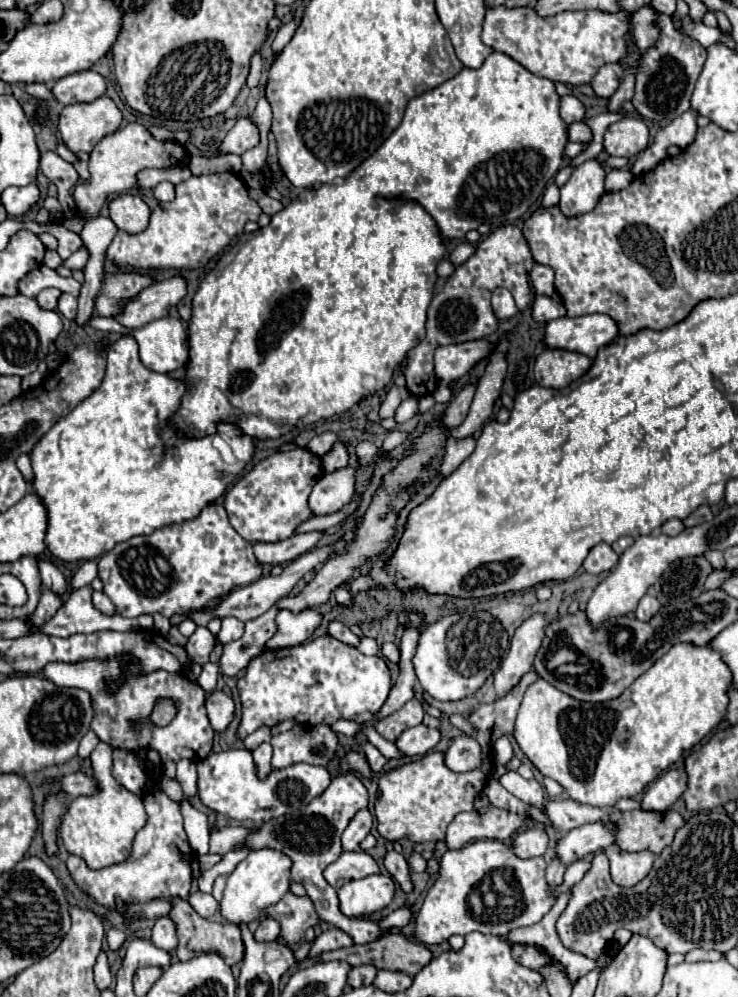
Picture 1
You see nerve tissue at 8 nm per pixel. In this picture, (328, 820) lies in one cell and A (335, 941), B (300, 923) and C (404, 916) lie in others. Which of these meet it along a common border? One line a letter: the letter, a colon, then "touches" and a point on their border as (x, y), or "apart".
A: touches (343, 931)
B: touches (315, 908)
C: touches (379, 928)

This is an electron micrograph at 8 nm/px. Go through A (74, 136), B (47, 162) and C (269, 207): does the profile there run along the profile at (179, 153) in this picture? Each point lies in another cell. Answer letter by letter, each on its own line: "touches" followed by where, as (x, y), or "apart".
A: touches (104, 136)
B: touches (71, 194)
C: apart

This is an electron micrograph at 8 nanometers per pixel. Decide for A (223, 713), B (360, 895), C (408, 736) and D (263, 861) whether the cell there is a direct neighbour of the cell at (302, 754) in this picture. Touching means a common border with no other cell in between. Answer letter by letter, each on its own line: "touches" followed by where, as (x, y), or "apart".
A: apart
B: apart
C: apart
D: apart

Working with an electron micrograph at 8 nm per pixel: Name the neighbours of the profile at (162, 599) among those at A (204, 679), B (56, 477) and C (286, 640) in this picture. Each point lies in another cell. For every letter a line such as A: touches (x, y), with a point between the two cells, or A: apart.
A: apart
B: touches (157, 528)
C: apart

